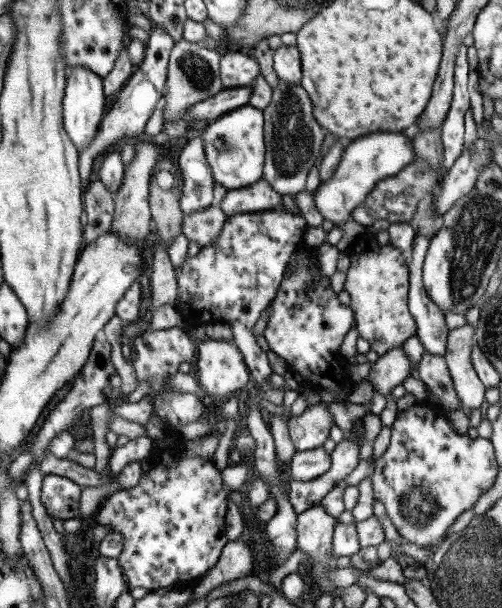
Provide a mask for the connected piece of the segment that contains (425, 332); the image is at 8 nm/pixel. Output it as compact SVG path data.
M415 232L410 260L407 263L407 309L415 320L415 337L420 340L424 352L432 356L444 356L449 330L445 326L443 312L427 297L421 277L423 258L428 243L429 239Z

